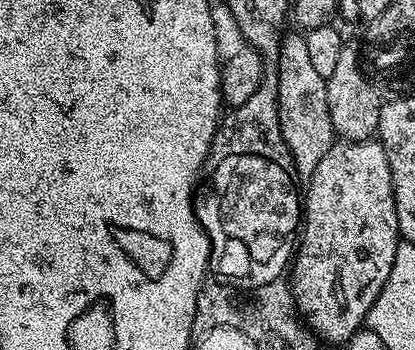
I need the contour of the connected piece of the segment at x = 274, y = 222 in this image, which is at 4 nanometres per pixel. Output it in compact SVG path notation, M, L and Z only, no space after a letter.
M248 156L217 160L214 168L208 193L195 201L196 214L212 248L224 248L224 254L234 254L234 250L242 252L246 244L250 254L258 258L264 254L270 258L282 248L288 254L292 231L302 224L302 196L299 191L296 193L293 173L281 161L268 164L268 159L248 160Z

